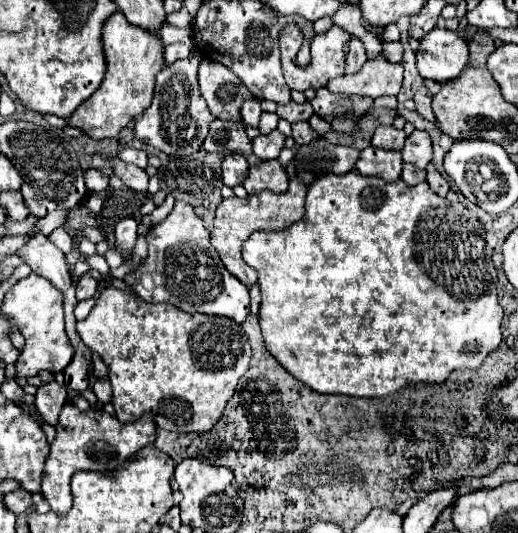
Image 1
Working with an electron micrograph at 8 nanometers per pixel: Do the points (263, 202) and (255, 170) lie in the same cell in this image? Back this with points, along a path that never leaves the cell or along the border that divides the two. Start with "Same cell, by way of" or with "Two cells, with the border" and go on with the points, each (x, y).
Two cells, with the border (248, 195), (257, 195), (262, 193), (262, 191), (271, 191), (278, 195), (287, 193), (289, 177), (286, 168)

